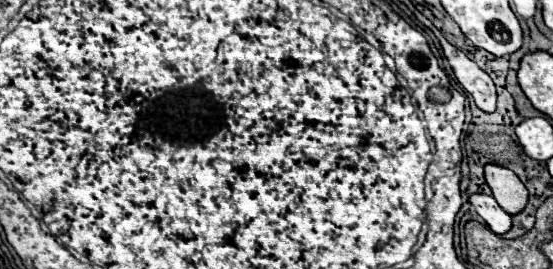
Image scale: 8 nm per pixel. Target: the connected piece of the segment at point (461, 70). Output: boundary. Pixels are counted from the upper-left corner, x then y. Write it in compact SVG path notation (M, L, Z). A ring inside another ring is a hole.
M436 31L434 35L438 37L438 41L444 49L444 55L446 55L458 83L464 87L464 91L468 91L474 97L476 105L482 111L486 111L486 113L494 111L496 109L496 87L492 83L490 75L486 71L482 71L470 57L466 57L464 51L450 45L440 31Z

